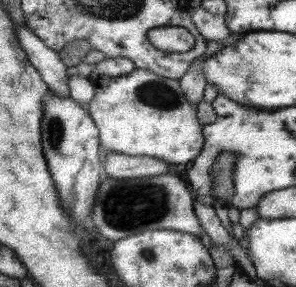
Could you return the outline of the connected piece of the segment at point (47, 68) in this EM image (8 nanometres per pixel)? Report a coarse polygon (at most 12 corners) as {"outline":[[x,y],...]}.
{"outline":[[18,25],[24,50],[52,92],[71,97],[70,67],[28,26]]}

